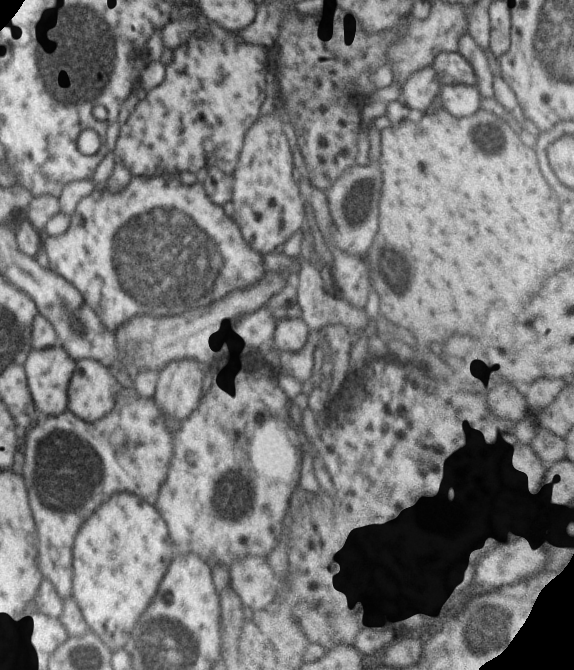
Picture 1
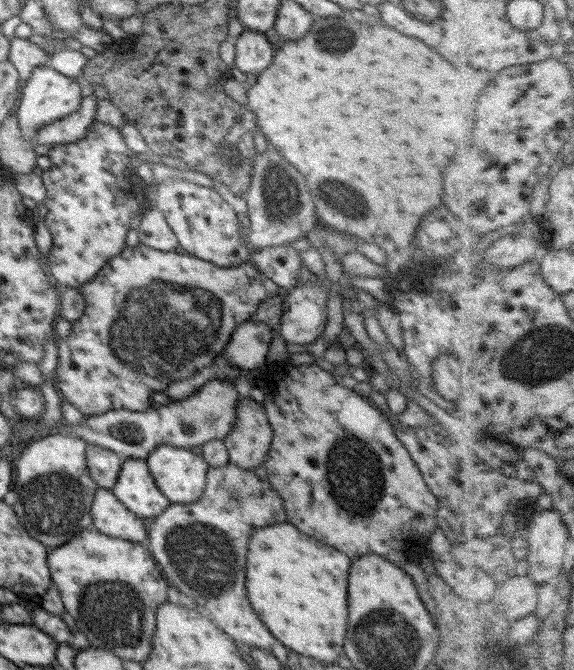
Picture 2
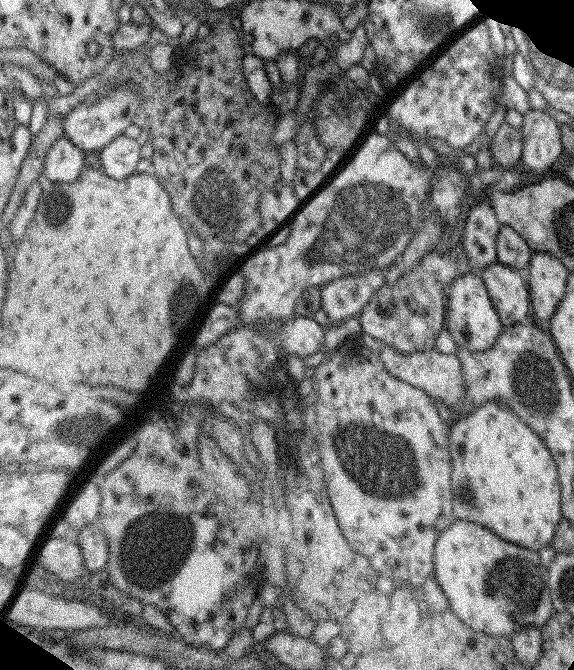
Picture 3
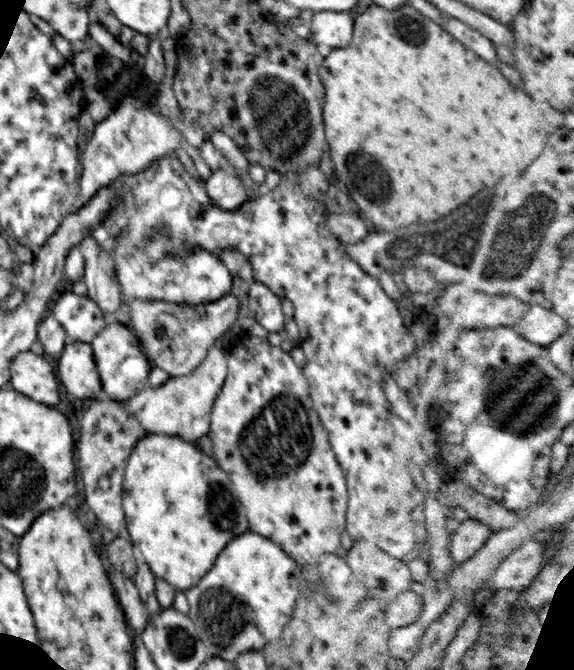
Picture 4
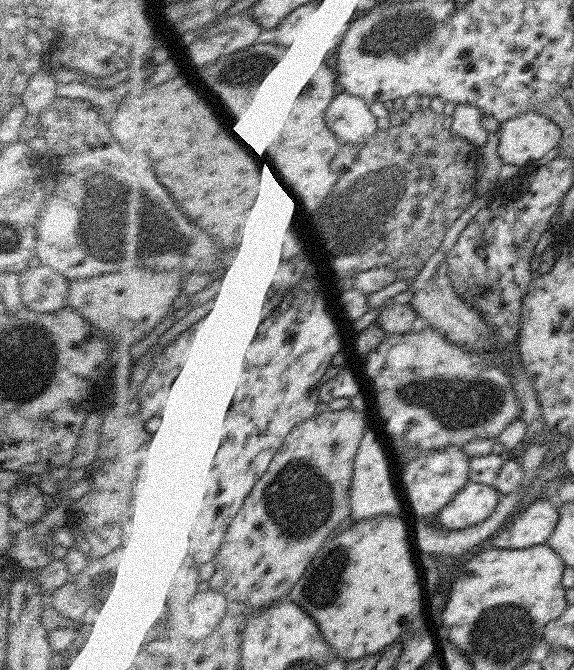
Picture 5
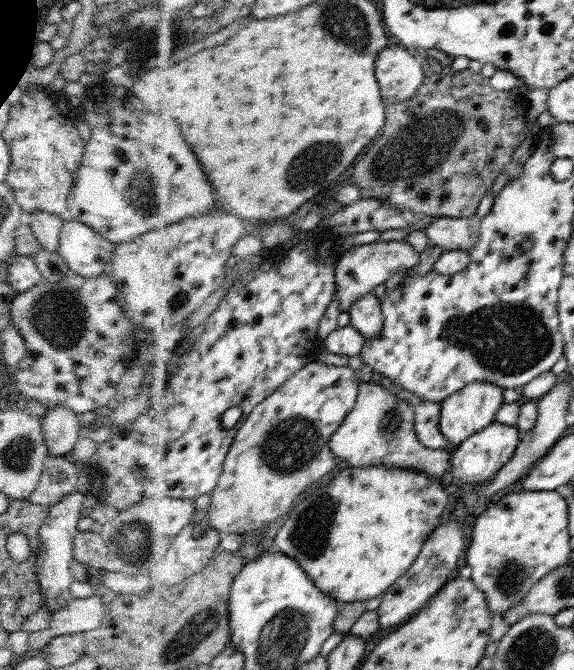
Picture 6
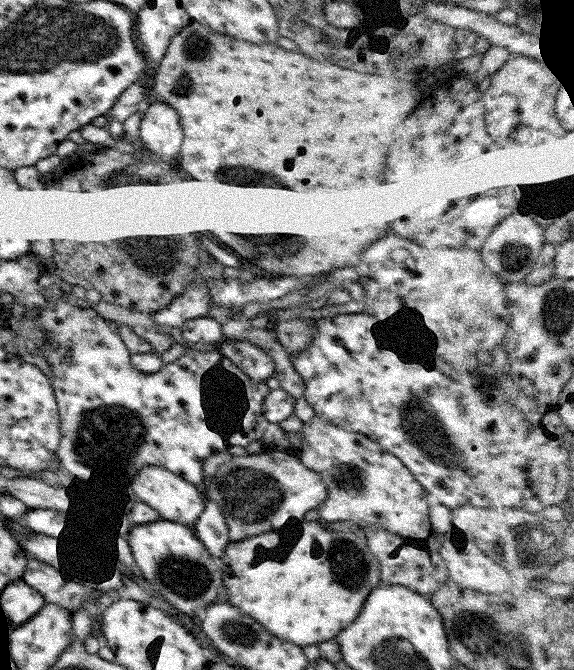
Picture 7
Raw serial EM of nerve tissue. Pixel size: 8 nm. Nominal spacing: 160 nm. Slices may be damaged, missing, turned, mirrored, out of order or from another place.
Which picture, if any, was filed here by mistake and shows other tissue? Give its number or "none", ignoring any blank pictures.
none

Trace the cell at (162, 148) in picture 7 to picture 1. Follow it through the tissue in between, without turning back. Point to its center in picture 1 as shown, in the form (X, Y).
(418, 92)

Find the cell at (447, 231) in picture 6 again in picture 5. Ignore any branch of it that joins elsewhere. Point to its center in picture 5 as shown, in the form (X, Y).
(433, 299)

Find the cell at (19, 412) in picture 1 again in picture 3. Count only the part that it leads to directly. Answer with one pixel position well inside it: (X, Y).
(547, 276)

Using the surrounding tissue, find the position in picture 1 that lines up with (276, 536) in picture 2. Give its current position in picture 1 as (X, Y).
(131, 493)

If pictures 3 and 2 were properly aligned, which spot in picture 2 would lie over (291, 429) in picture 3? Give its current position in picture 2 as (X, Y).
(373, 389)

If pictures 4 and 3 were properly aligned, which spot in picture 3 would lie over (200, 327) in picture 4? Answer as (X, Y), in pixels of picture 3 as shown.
(384, 320)

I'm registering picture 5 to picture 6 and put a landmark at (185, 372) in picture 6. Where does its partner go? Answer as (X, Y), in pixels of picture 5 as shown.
(146, 413)

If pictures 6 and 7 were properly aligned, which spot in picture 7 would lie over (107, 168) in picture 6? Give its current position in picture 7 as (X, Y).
(464, 146)

